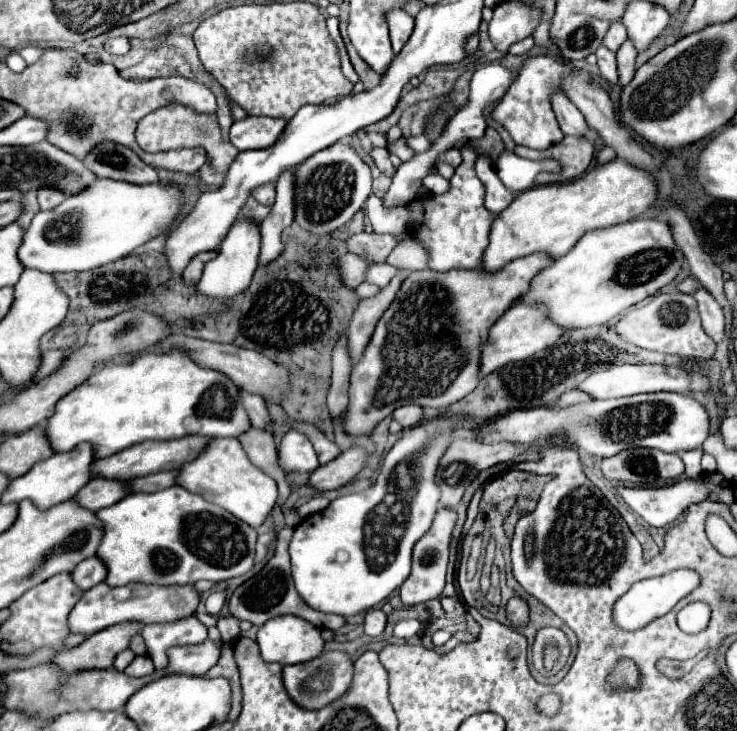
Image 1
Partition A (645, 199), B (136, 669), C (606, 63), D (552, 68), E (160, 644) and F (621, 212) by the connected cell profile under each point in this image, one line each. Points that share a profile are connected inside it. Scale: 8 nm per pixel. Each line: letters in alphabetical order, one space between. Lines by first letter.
A F
B
C
D
E

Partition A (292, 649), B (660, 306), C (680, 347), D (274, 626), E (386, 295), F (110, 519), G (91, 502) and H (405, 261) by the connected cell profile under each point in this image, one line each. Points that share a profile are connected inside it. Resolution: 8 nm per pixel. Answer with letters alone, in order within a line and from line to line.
A D
B C
E
F
G
H

